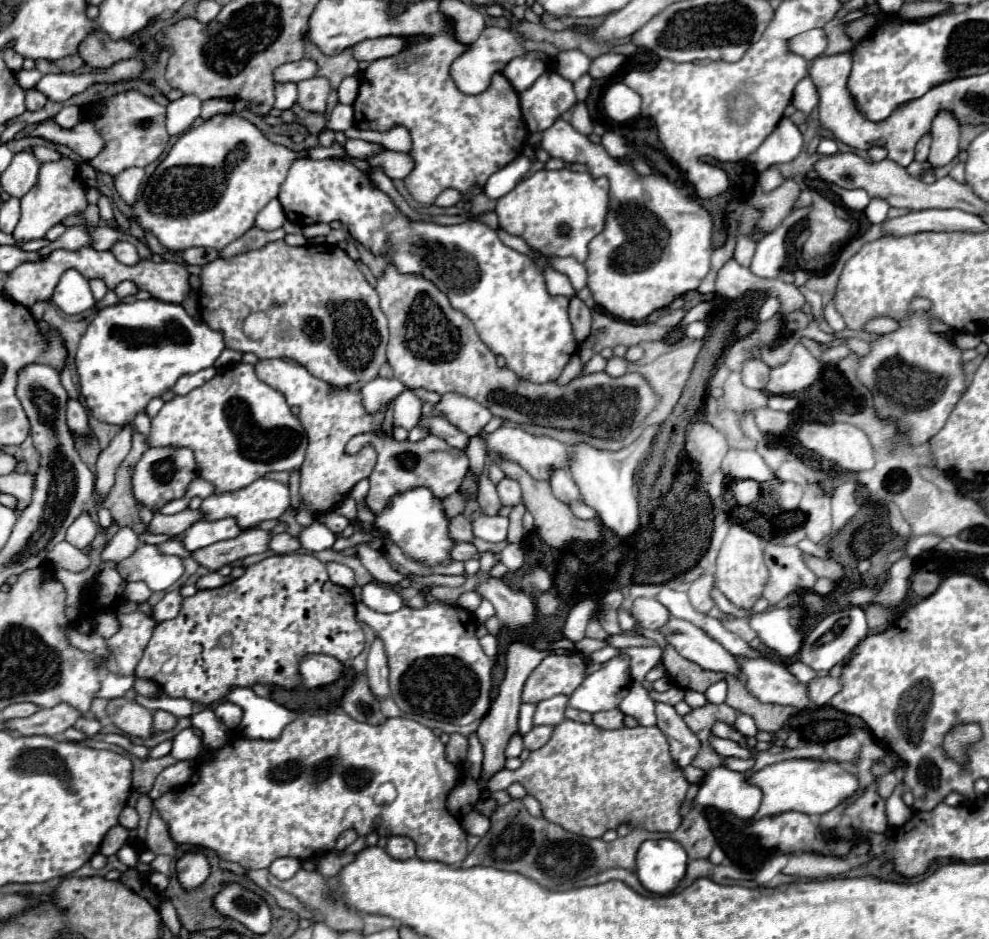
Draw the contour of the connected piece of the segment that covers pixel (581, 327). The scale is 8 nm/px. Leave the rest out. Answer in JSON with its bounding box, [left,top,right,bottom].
[570,297,590,345]

